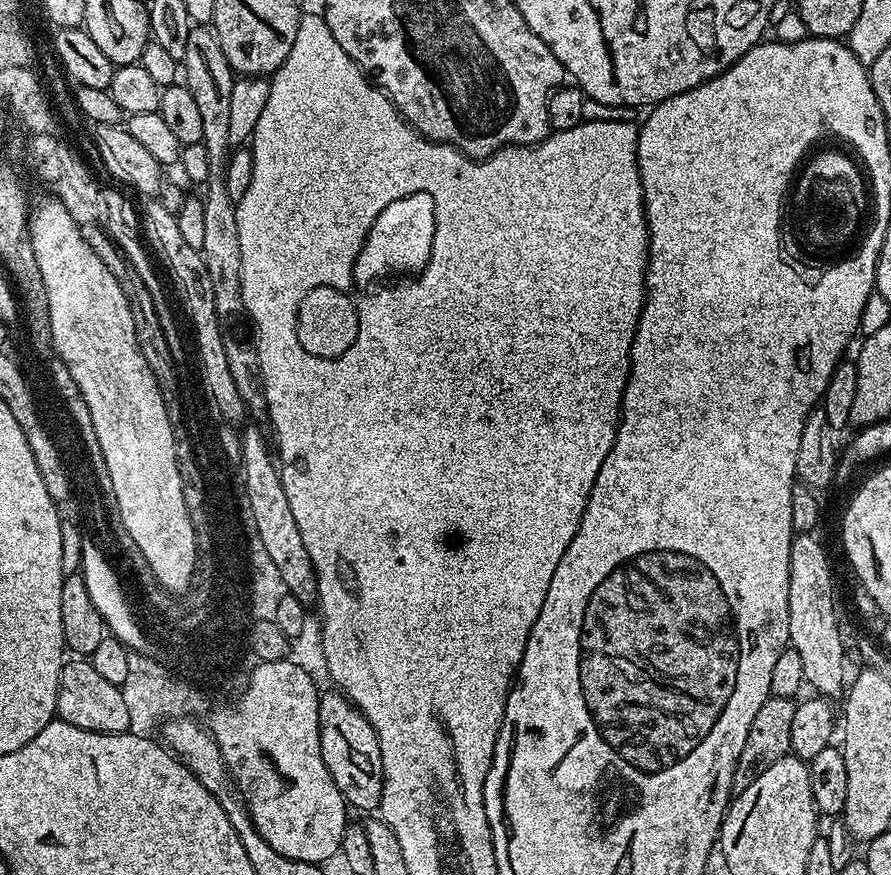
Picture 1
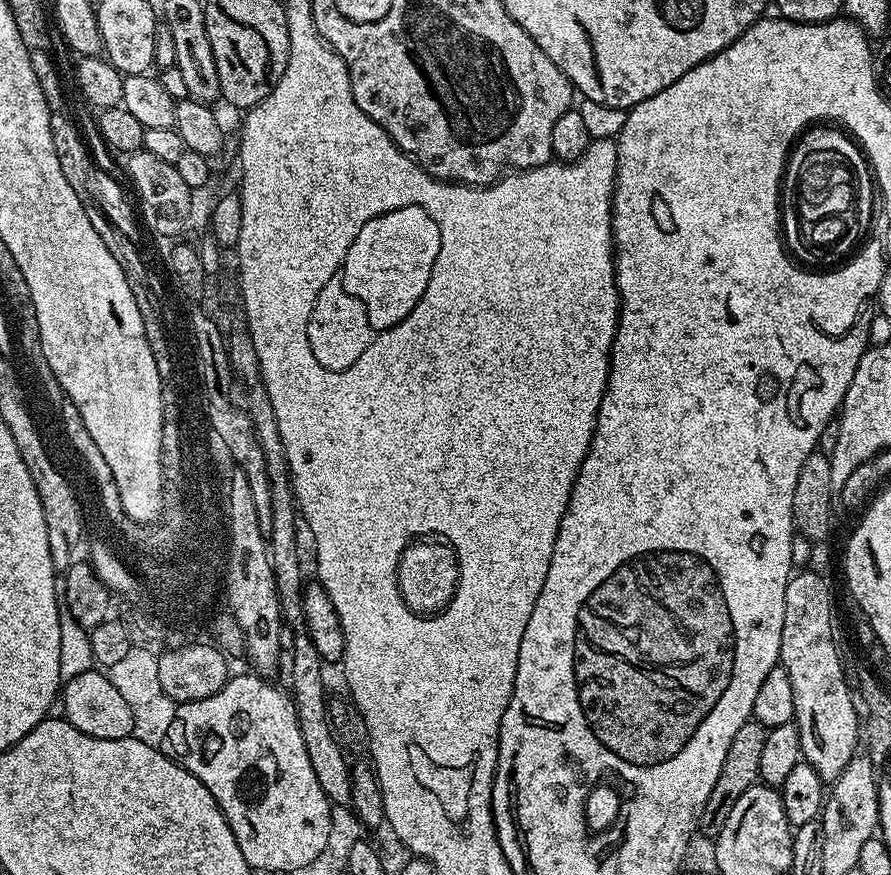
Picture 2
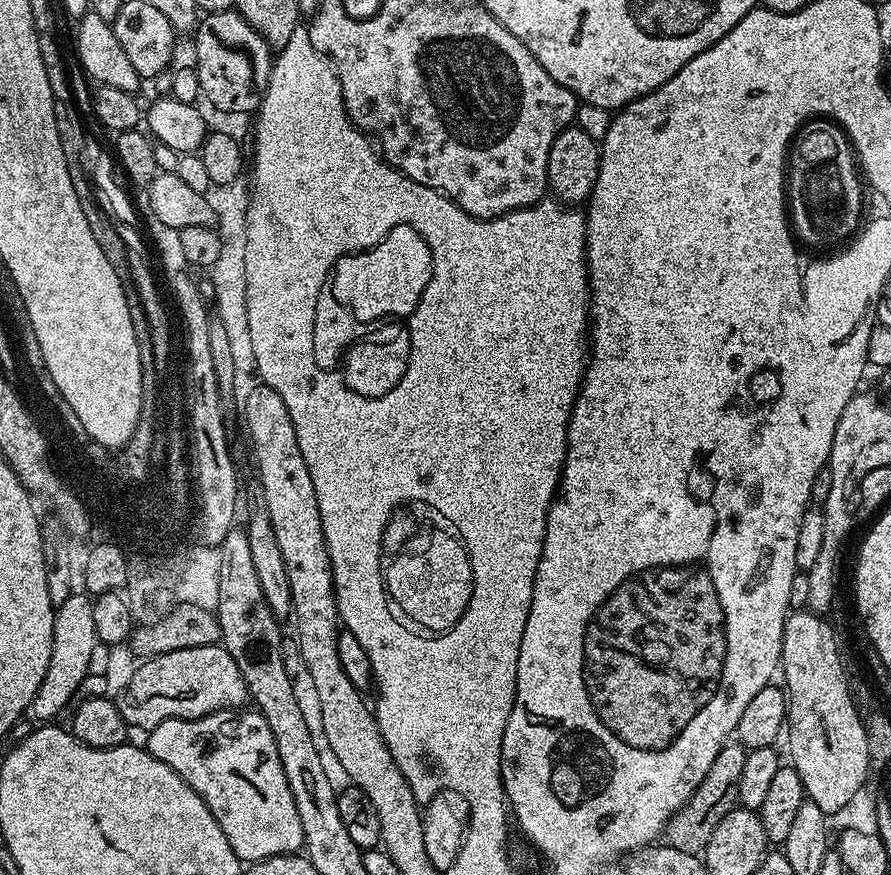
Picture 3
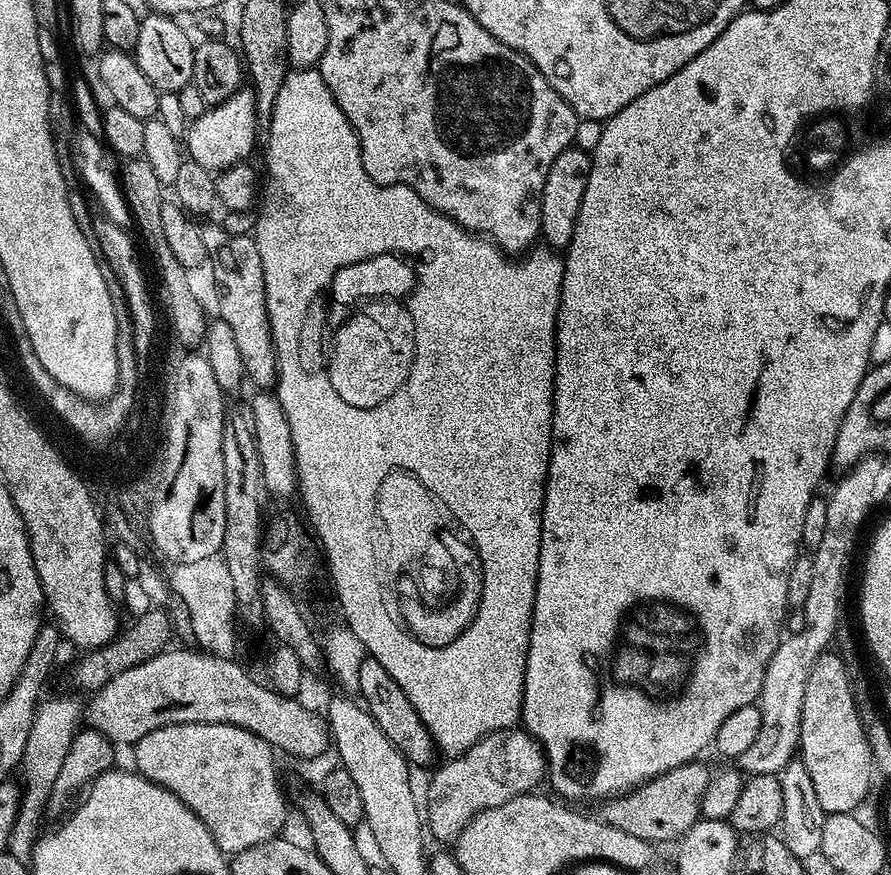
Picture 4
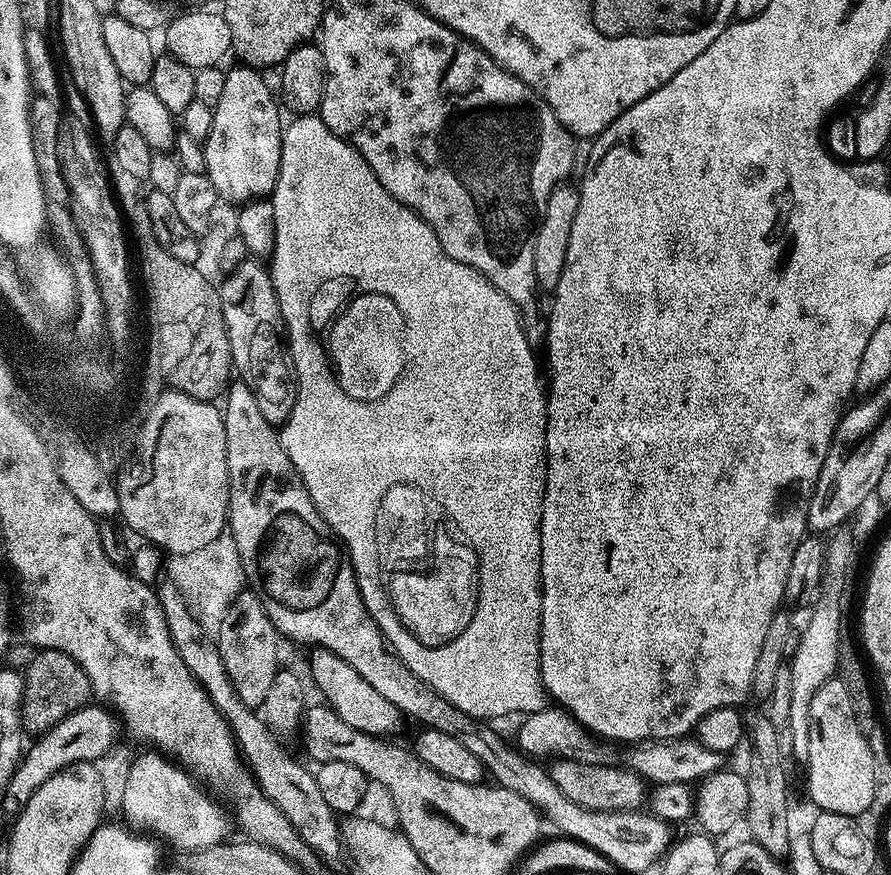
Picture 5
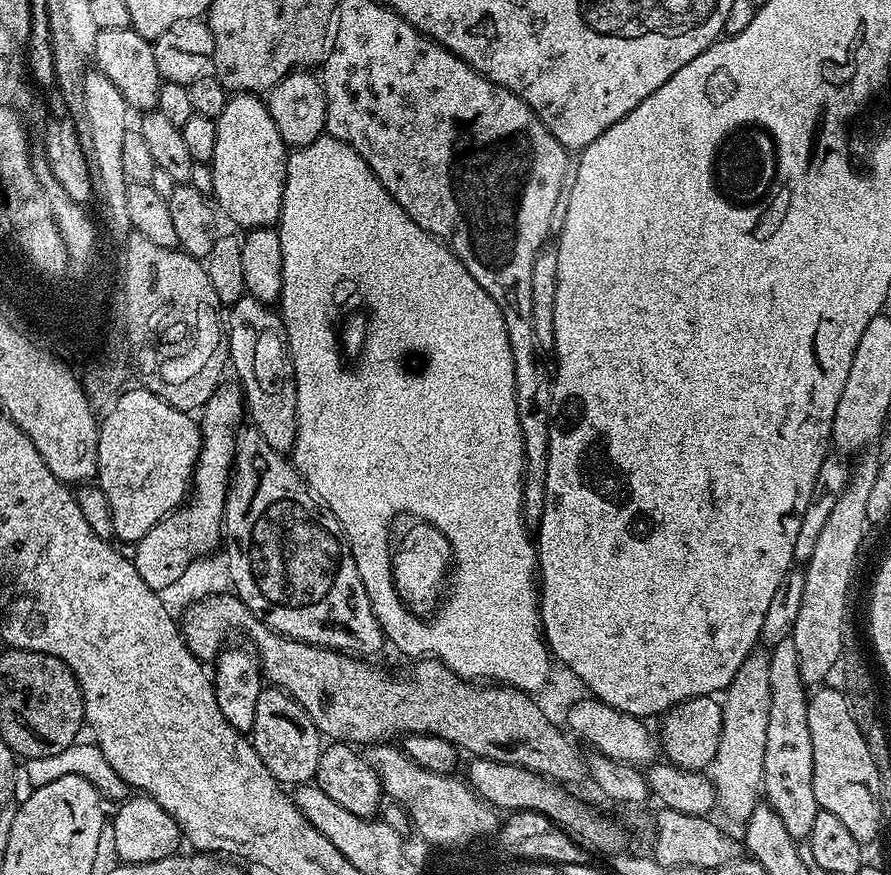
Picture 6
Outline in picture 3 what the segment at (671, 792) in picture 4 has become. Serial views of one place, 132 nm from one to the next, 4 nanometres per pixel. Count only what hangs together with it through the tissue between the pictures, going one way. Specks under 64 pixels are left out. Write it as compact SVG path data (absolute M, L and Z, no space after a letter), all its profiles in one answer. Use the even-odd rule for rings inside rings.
M729 742L722 746L710 770L706 770L704 781L690 794L688 801L669 818L668 827L662 833L669 848L682 850L686 854L703 853L710 834L714 832L714 826L718 826L718 822L722 822L725 814L732 811L737 803L740 778L747 757L748 752L739 742Z

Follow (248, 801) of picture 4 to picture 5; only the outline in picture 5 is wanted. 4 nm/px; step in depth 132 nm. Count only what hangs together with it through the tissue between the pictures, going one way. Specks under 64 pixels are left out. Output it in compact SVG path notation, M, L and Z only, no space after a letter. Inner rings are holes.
M144 751L148 752L142 753L140 757L136 756L132 761L126 792L122 797L122 816L125 816L123 819L129 825L137 824L140 827L137 829L147 830L149 833L157 832L157 834L152 834L159 837L161 841L162 839L169 840L176 847L185 848L189 854L225 843L229 839L229 813L227 816L203 792L205 789L201 787L197 777L189 769L159 751Z

